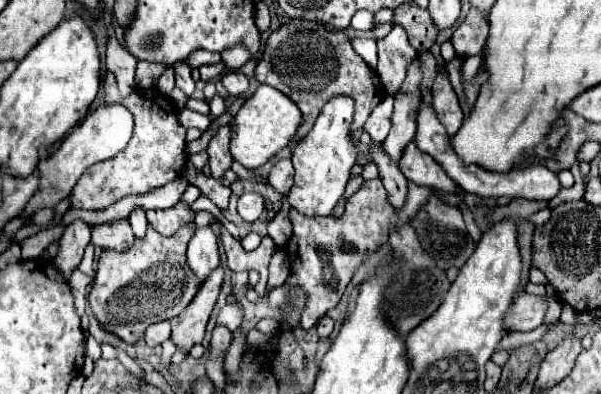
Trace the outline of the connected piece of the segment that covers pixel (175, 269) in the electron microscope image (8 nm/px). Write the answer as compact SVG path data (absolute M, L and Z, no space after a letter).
M194 223L184 225L176 235L164 237L148 225L144 239L136 239L130 251L102 251L96 281L88 295L96 321L124 343L136 343L152 323L180 315L198 293L198 279L186 263L186 247L194 235Z

